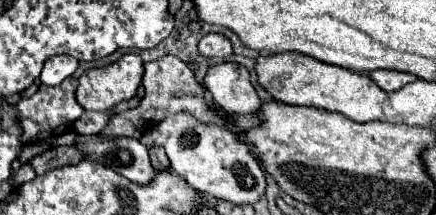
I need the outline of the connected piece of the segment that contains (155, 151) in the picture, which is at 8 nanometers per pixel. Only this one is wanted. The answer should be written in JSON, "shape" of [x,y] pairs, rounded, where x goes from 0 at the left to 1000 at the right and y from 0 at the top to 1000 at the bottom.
{"shape":[[[351,679],[342,693],[342,730],[351,781],[383,781],[388,772],[388,735],[378,716],[378,698],[369,679]]]}

